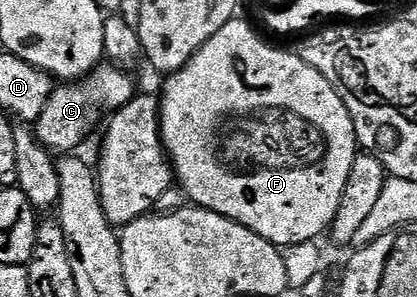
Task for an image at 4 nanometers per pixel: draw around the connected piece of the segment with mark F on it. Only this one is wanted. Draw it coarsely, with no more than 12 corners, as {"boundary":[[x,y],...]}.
{"boundary":[[241,18],[166,75],[188,203],[315,242],[357,153],[333,84]]}

